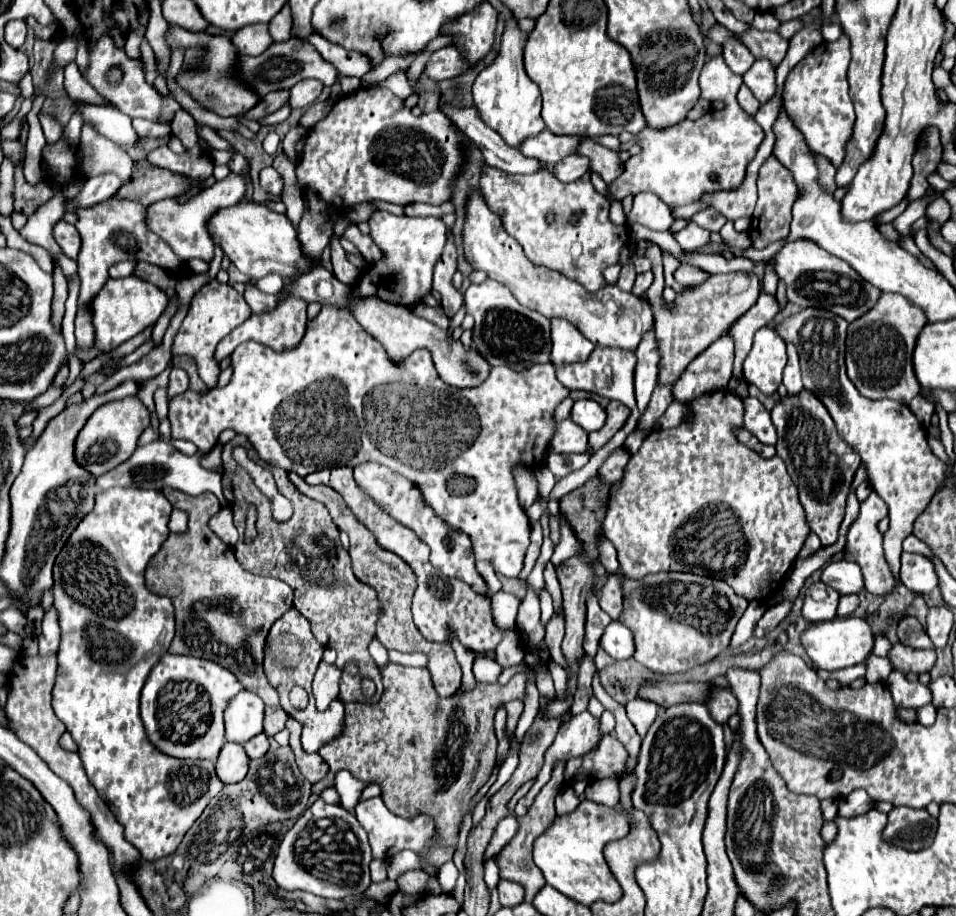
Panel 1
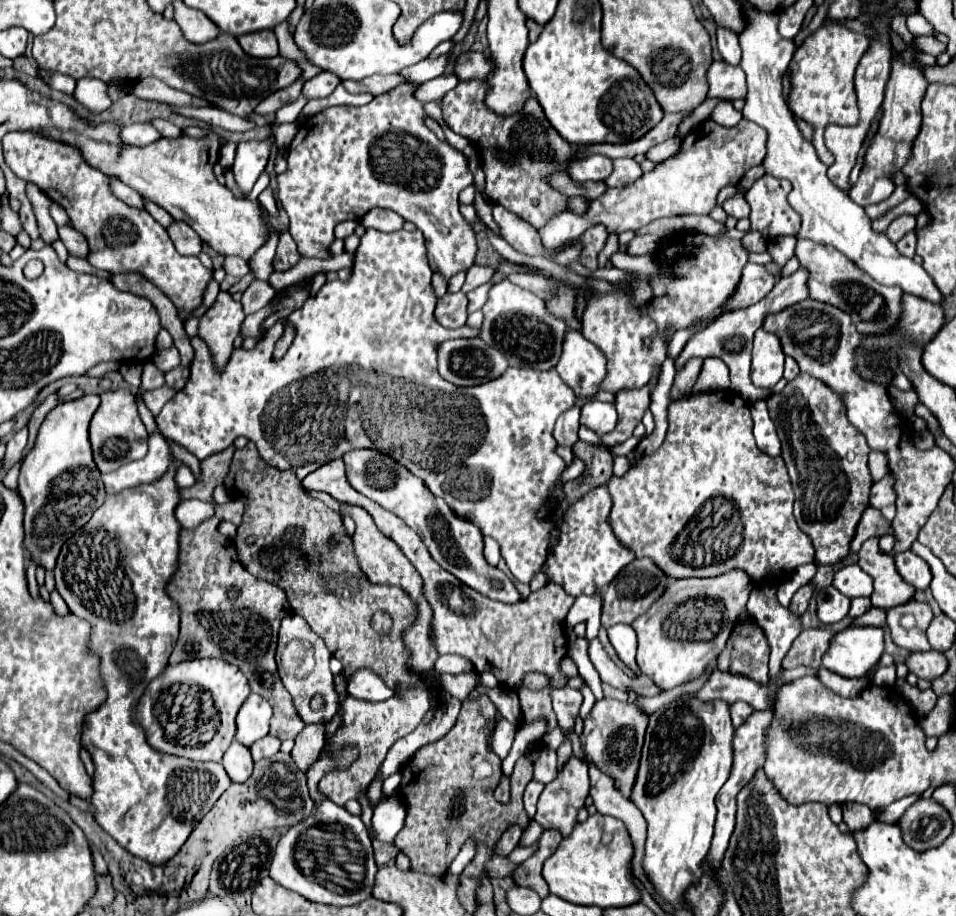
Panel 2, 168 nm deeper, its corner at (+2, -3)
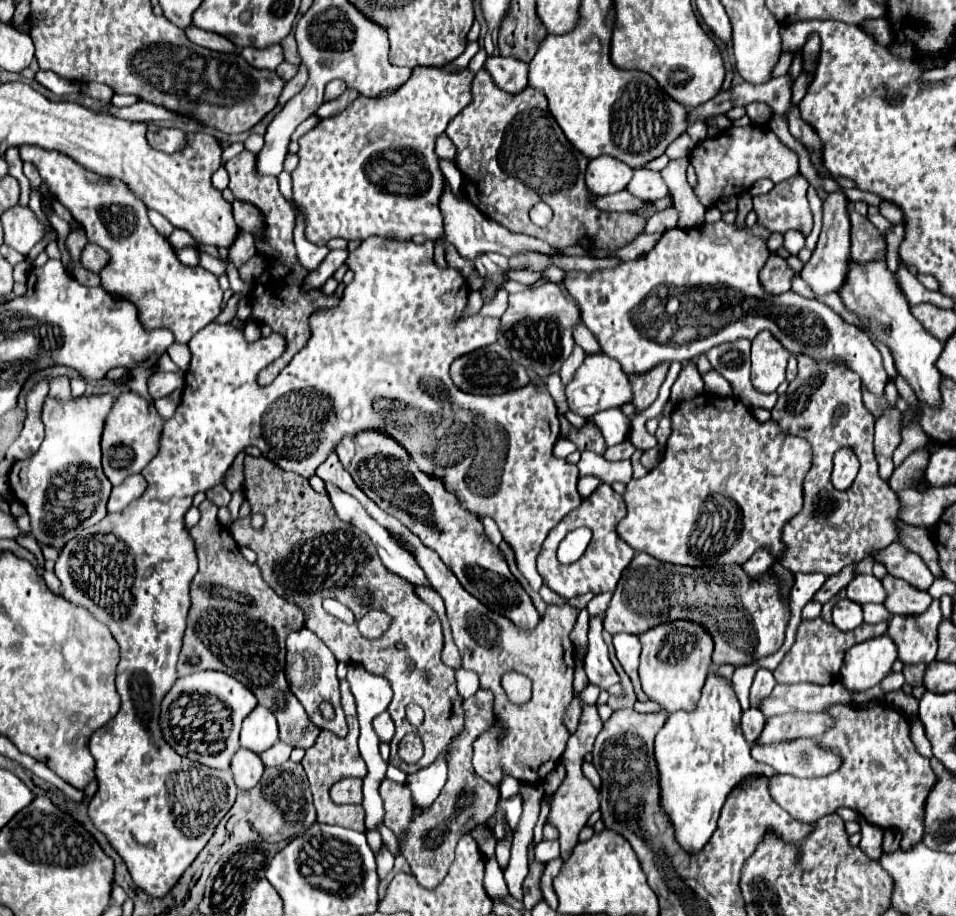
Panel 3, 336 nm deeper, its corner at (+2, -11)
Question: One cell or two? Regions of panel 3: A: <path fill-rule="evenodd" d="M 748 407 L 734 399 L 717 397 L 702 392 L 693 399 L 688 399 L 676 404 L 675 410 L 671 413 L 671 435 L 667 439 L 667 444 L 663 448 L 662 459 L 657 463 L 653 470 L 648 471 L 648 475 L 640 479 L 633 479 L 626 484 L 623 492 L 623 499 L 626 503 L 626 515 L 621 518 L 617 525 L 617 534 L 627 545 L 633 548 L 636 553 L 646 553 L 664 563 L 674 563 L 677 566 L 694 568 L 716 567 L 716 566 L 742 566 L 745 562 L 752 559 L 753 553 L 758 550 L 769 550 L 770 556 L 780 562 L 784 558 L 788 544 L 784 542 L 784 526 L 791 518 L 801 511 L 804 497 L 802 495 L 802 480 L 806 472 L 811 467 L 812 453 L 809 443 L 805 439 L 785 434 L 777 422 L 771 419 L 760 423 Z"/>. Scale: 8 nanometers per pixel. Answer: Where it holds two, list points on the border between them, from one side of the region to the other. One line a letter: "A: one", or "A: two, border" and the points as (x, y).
A: one

